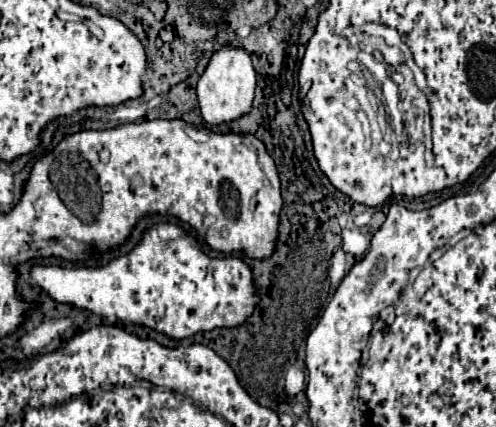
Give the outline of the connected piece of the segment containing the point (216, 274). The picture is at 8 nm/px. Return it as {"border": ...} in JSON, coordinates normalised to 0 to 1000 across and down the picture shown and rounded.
{"border":[[[323,522],[290,546],[286,569],[210,625],[65,625],[65,653],[117,710],[149,710],[206,742],[234,742],[371,794],[431,766],[476,766],[520,710],[508,639],[476,602],[427,607],[359,527]]]}

